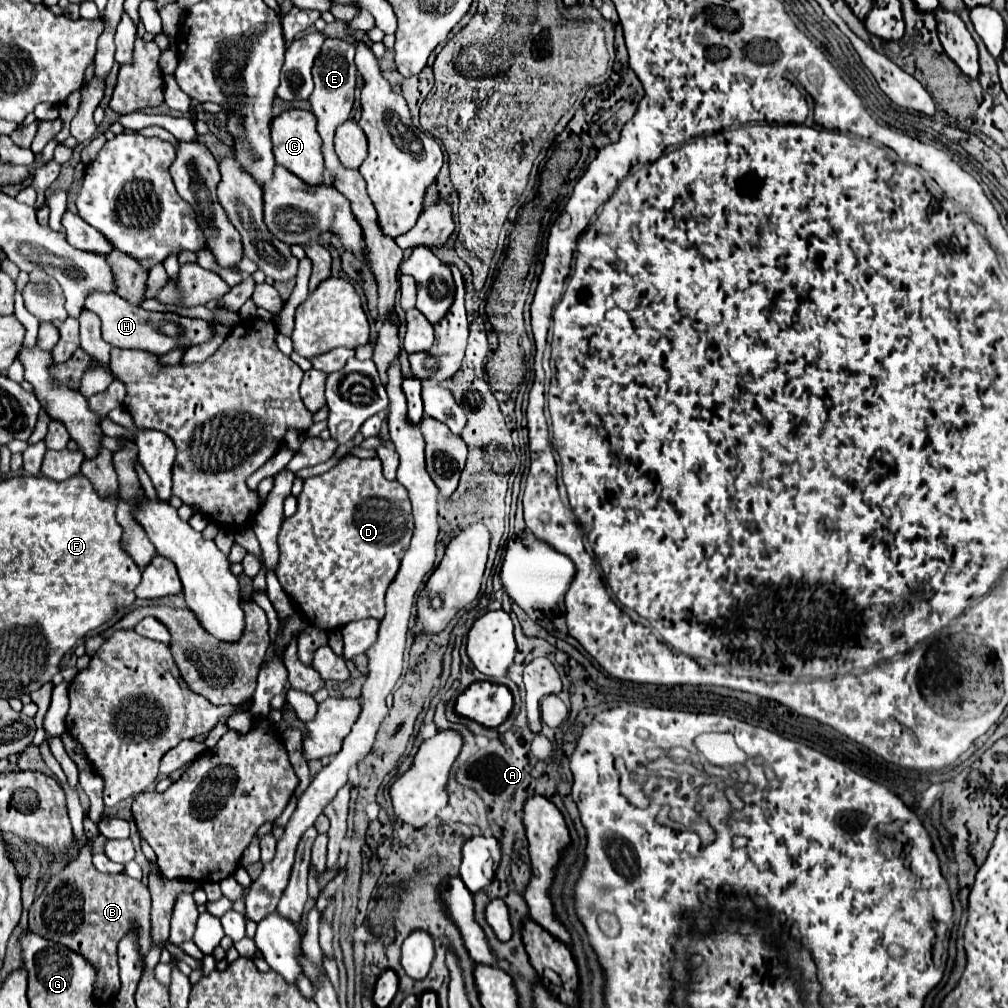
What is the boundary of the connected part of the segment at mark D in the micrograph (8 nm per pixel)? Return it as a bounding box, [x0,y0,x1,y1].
[276,454,414,630]

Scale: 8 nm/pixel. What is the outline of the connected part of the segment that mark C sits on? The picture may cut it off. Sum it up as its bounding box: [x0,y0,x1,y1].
[272,108,324,184]

